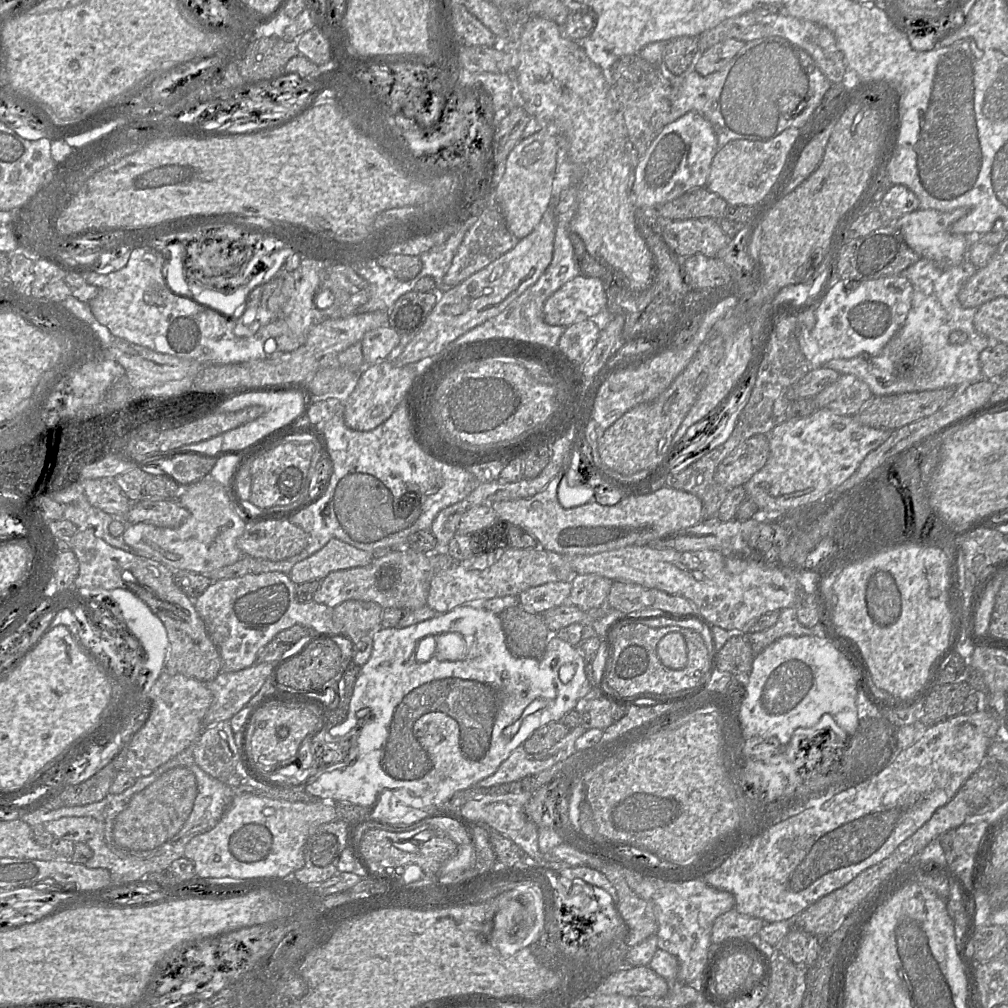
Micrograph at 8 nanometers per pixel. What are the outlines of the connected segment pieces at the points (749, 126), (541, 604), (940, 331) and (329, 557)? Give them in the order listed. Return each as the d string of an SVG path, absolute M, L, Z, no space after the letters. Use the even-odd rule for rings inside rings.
M767 37L748 41L721 69L707 76L695 70L682 80L678 97L671 103L669 122L687 112L697 112L712 126L718 148L733 140L769 140L788 128L803 128L820 104L831 82L815 64L811 56L797 45L781 37Z
M571 581L549 582L532 587L518 595L519 605L530 613L542 614L563 605L571 588Z
M920 259L898 274L907 278L913 289L912 306L901 328L903 336L918 346L918 354L909 369L898 371L895 368L893 356L885 351L887 345L880 355L834 359L822 367L840 375L855 376L869 387L874 397L969 386L985 379L979 363L980 353L996 342L975 330L973 320L977 308L963 307L958 299L961 287L976 270L968 260L953 267L941 267L931 260Z
M331 539L320 550L296 563L288 575L295 584L322 580L334 571L366 566L386 553L371 553Z

